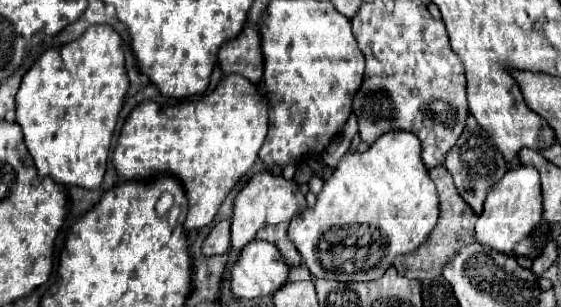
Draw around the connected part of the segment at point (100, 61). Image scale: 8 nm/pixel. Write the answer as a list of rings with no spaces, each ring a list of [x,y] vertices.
[[[90,26],[78,40],[64,44],[62,48],[46,50],[22,78],[16,94],[16,122],[22,128],[24,144],[40,176],[50,176],[64,186],[100,186],[106,172],[116,118],[128,90],[128,76],[124,70],[124,54],[120,44],[120,34],[110,26]]]

